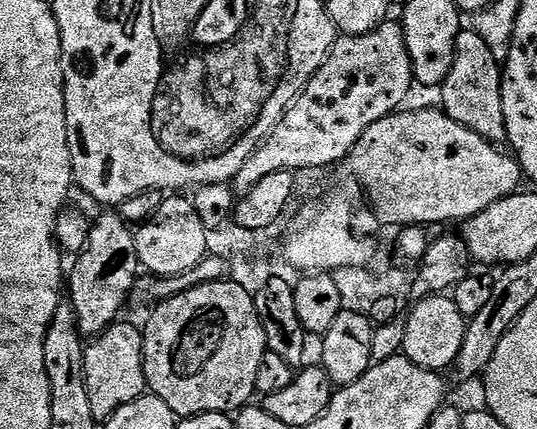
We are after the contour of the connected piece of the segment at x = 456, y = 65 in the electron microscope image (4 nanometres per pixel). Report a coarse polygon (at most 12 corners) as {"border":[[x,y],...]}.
{"border":[[472,29],[456,37],[441,110],[506,143],[503,64]]}

